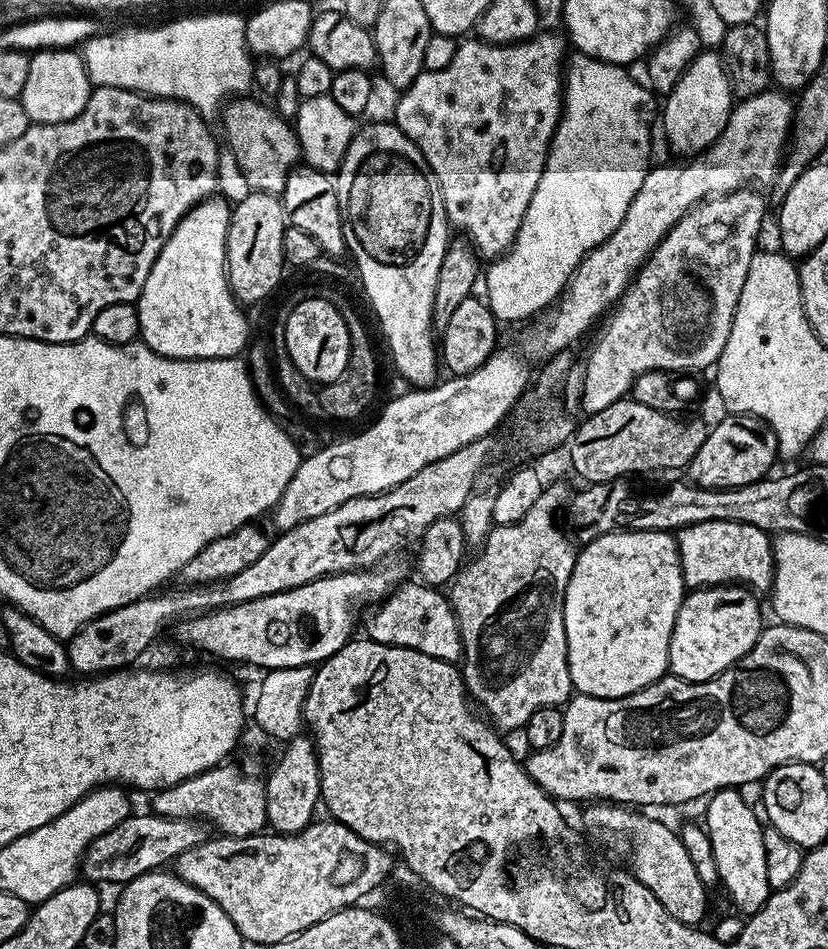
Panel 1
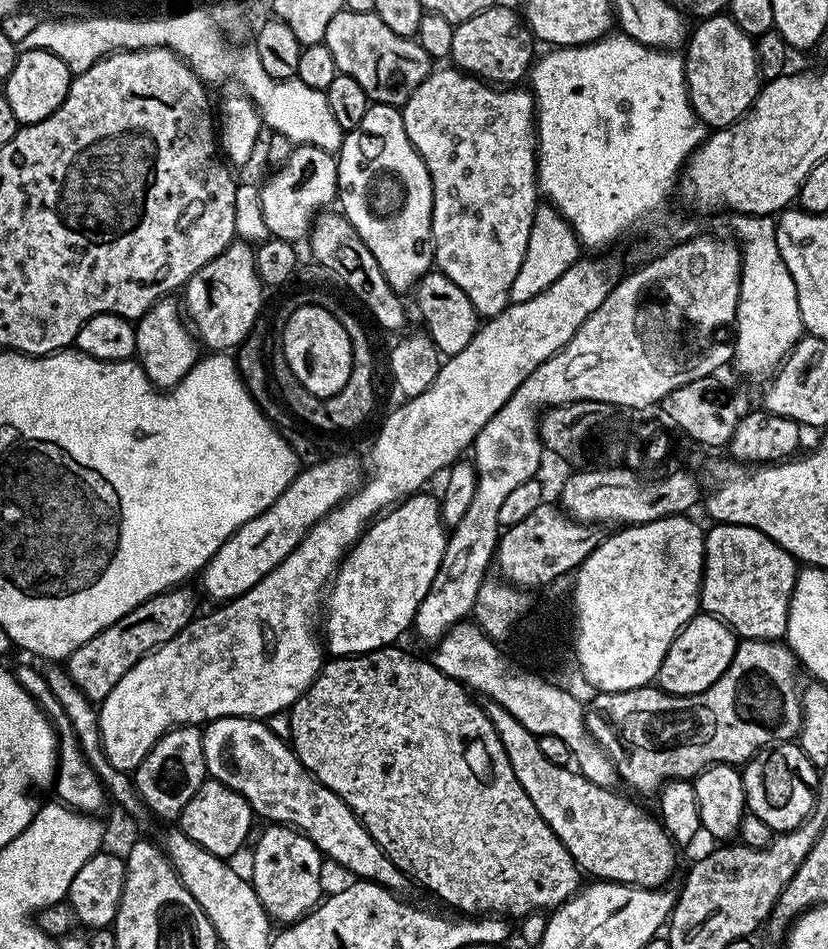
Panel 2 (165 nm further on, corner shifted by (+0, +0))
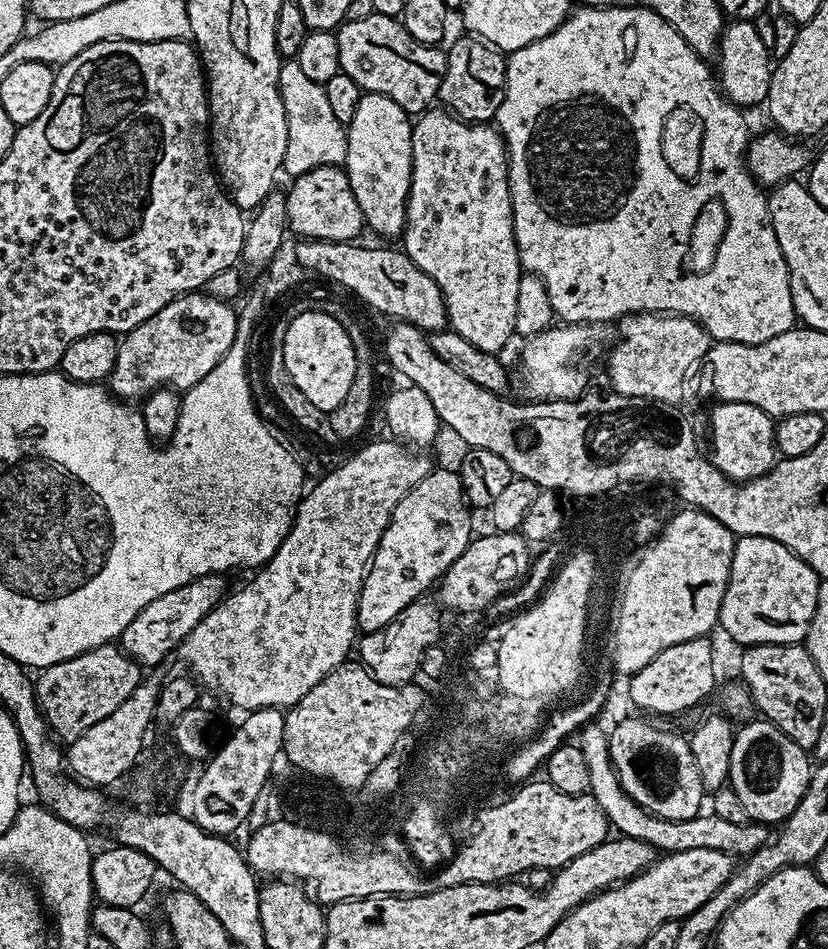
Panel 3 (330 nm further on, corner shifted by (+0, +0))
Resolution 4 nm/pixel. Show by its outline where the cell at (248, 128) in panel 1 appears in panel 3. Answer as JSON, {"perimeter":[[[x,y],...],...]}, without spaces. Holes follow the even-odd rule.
{"perimeter":[[[331,164],[310,170],[306,174],[295,177],[291,181],[292,189],[287,189],[288,228],[296,231],[295,235],[310,240],[333,240],[347,244],[355,241],[360,231],[365,231],[364,215],[358,206],[358,198],[354,198],[354,190],[348,181],[348,173],[343,167]]]}

